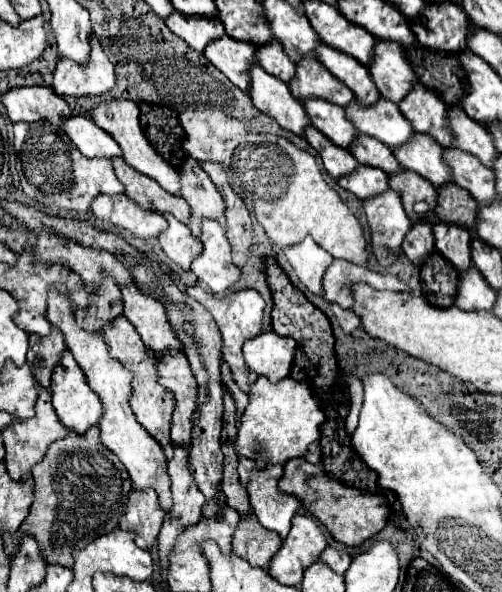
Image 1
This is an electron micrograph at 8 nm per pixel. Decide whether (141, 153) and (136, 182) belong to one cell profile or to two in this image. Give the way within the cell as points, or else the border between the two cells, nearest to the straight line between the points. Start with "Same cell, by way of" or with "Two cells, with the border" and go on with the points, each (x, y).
Two cells, with the border (123, 157), (130, 167), (157, 181), (168, 193), (181, 196)

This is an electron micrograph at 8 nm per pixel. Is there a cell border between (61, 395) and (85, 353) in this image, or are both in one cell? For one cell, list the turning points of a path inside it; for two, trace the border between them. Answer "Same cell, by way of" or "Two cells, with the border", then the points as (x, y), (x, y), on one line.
Two cells, with the border (66, 348), (72, 352), (88, 380), (88, 385), (100, 398), (103, 413), (98, 424)

